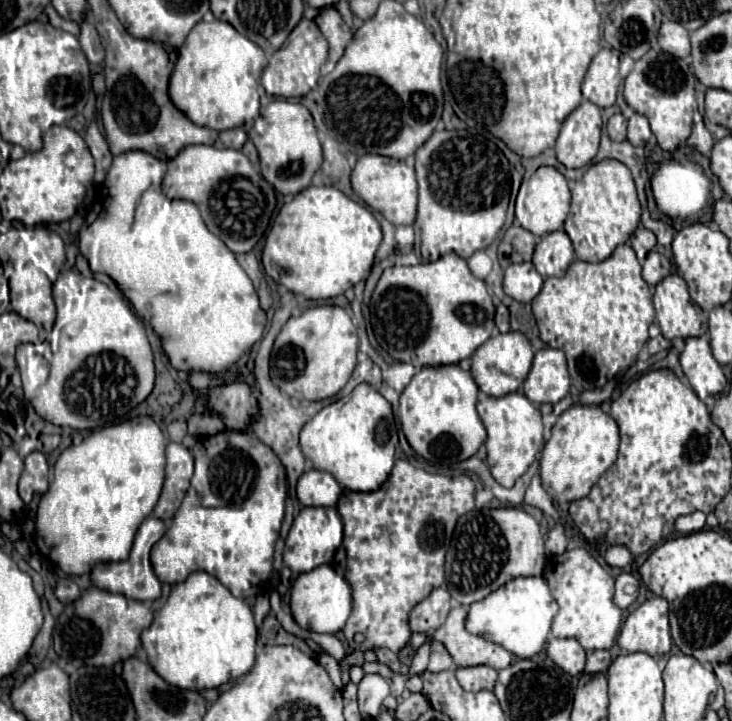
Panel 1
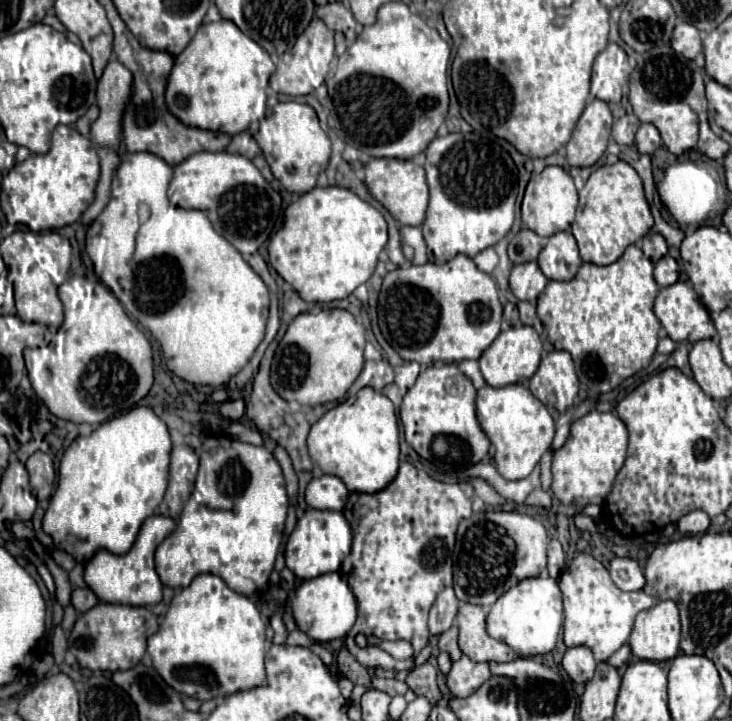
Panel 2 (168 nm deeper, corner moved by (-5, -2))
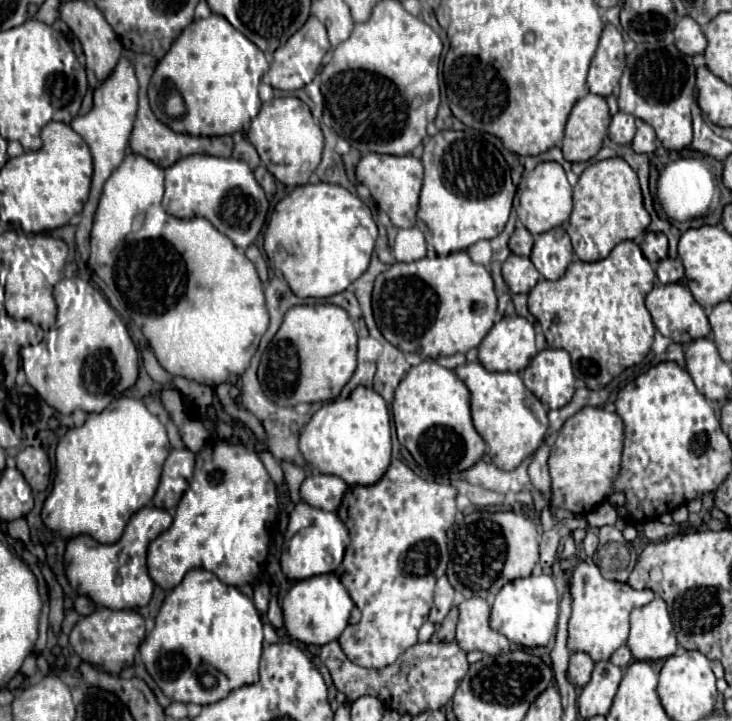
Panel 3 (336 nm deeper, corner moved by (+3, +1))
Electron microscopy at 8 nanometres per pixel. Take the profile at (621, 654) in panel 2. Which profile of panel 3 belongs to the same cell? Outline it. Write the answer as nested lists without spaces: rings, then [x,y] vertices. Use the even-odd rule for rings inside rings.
[[[622,645],[614,655],[612,655],[612,659],[610,659],[614,665],[618,665],[618,667],[622,667],[622,669],[626,669],[628,667],[628,663],[632,661],[632,653],[630,653],[630,649],[626,647],[626,645]]]

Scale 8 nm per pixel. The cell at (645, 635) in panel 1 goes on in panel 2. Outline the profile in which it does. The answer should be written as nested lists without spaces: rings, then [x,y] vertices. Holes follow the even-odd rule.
[[[672,600],[658,602],[656,606],[636,616],[630,648],[640,660],[670,660],[678,654],[680,644],[680,618],[678,606]]]

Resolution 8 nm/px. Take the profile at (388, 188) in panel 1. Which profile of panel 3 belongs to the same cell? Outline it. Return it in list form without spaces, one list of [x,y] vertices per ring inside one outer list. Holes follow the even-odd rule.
[[[368,153],[356,165],[356,179],[368,187],[372,197],[376,199],[378,207],[384,209],[394,223],[394,227],[414,227],[416,225],[416,211],[418,211],[418,195],[422,187],[424,167],[422,161],[414,155],[380,155]]]

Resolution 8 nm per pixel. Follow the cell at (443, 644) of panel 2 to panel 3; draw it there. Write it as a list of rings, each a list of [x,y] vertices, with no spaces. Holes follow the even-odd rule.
[[[454,605],[452,609],[450,609],[450,613],[448,613],[448,617],[438,625],[438,631],[436,631],[436,637],[440,639],[440,641],[454,641],[454,637],[456,637],[456,623],[458,623],[458,607]]]

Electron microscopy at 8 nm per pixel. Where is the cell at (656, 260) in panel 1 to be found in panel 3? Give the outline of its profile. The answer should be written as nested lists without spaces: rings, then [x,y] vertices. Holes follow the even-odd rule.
[[[664,259],[656,269],[660,283],[678,283],[684,277],[684,265],[680,259]]]

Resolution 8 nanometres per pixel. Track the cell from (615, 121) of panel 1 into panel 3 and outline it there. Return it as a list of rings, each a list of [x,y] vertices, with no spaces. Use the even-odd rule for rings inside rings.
[[[616,113],[612,117],[612,123],[610,123],[610,129],[608,129],[608,137],[614,141],[614,143],[620,143],[620,145],[628,145],[632,141],[636,133],[636,119],[628,113]]]

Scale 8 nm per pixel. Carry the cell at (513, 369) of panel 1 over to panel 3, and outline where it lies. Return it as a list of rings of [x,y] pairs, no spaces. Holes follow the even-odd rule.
[[[516,315],[494,323],[478,347],[478,361],[488,371],[522,371],[536,353],[534,325]]]

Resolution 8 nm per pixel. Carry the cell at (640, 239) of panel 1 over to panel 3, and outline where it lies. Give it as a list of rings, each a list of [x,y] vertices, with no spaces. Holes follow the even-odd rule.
[[[648,231],[644,235],[644,241],[640,243],[640,249],[646,255],[646,259],[656,267],[662,259],[668,257],[668,239],[664,233]]]

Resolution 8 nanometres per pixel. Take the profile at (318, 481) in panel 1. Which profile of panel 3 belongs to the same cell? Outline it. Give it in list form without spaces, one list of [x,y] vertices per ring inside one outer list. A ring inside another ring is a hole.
[[[310,475],[300,487],[300,497],[312,507],[318,507],[324,511],[336,511],[344,497],[346,487],[348,485],[340,477]]]

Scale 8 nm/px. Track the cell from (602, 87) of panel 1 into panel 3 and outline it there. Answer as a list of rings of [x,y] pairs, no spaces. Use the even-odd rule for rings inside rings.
[[[606,23],[600,37],[600,45],[590,63],[590,73],[588,73],[590,93],[608,97],[620,81],[624,65],[626,65],[626,55],[624,55],[622,33],[618,31],[618,27]]]

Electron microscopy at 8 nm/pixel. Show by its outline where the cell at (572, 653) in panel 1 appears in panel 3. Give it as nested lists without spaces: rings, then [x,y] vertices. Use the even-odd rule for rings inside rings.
[[[572,653],[568,667],[568,681],[572,685],[584,687],[590,681],[592,669],[594,669],[594,661],[586,653]]]

